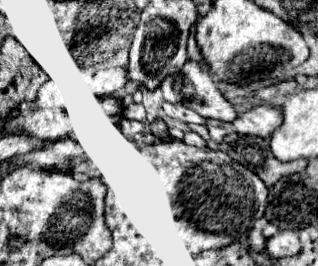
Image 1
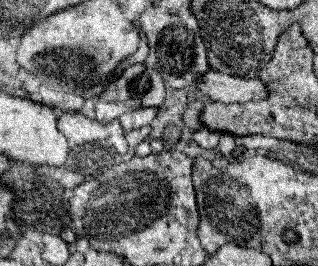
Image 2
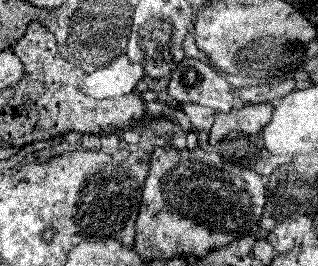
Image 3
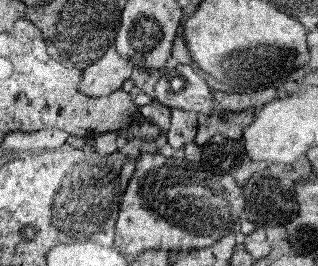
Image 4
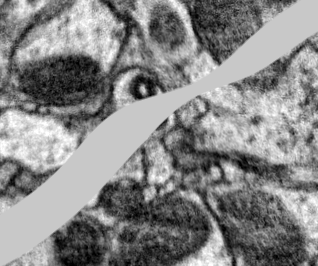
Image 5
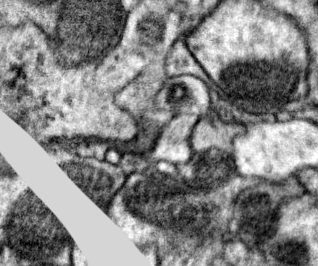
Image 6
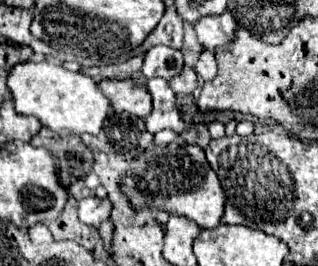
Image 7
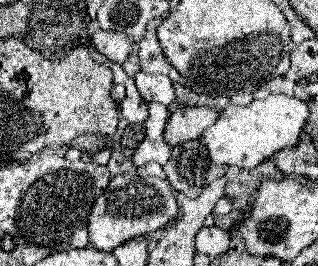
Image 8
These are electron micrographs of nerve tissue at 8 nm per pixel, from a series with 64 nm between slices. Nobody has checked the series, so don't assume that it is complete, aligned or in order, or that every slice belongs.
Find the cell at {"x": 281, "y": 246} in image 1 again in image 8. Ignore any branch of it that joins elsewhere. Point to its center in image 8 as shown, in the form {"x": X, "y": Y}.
{"x": 212, "y": 242}

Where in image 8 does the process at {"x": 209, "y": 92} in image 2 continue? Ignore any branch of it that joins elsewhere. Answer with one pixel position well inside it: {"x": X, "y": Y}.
{"x": 117, "y": 47}

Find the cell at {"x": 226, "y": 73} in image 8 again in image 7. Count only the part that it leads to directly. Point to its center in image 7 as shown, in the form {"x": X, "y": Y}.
{"x": 99, "y": 10}

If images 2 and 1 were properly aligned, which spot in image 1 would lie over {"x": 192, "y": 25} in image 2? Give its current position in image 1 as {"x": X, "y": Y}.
{"x": 148, "y": 13}

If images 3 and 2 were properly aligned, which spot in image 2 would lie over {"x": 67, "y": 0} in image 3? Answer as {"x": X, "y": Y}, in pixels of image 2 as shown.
{"x": 262, "y": 1}

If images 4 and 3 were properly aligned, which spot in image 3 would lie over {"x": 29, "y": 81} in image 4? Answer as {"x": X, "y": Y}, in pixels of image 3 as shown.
{"x": 44, "y": 81}

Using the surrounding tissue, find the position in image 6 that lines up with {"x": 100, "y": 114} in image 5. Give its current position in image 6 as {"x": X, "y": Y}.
{"x": 219, "y": 122}

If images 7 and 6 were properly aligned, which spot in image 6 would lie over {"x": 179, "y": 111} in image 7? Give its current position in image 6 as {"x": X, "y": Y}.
{"x": 156, "y": 141}

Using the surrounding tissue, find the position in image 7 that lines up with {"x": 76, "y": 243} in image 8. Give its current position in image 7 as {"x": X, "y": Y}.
{"x": 237, "y": 217}

